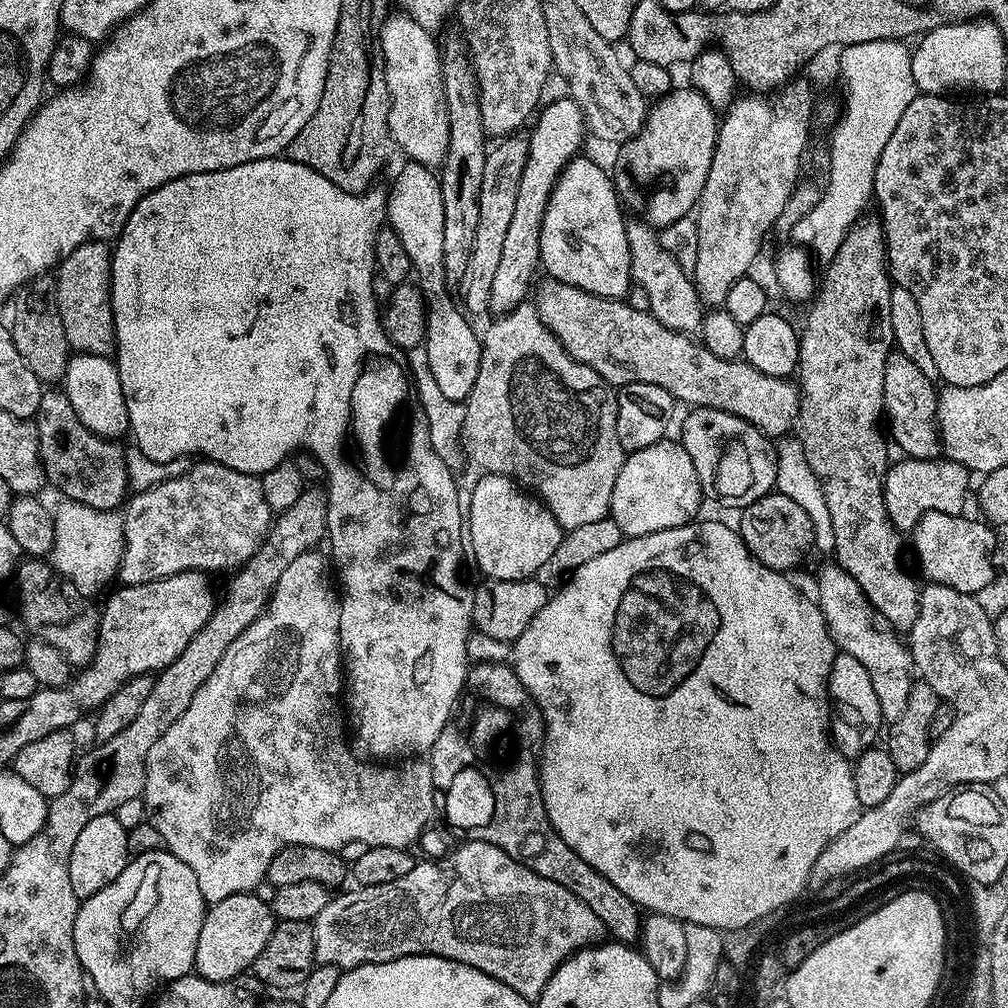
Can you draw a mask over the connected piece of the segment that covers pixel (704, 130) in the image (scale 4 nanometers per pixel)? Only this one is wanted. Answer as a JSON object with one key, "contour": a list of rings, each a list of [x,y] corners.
{"contour":[[[673,87],[667,96],[659,97],[651,105],[642,131],[634,139],[619,145],[620,157],[616,160],[616,172],[614,171],[616,195],[629,209],[632,207],[636,211],[633,213],[639,219],[657,230],[689,215],[699,205],[700,195],[706,186],[706,178],[710,174],[710,162],[716,149],[717,127],[717,109],[712,108],[710,102],[706,102],[706,98],[702,98],[697,88]]]}

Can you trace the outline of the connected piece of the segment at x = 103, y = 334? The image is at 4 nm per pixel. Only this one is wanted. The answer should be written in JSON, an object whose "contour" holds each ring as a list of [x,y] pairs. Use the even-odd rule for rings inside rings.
{"contour":[[[91,240],[61,260],[55,269],[56,305],[62,314],[66,342],[73,353],[111,357],[116,351],[112,313],[112,248],[103,240]]]}

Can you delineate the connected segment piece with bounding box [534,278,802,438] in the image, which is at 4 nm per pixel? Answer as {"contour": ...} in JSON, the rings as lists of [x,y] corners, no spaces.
{"contour":[[[548,278],[545,281],[545,284],[540,289],[537,287],[534,292],[534,303],[542,322],[575,360],[590,366],[607,384],[623,386],[646,382],[650,386],[662,386],[662,390],[669,392],[672,399],[681,405],[688,404],[687,406],[693,409],[710,407],[737,415],[738,418],[760,428],[771,438],[787,437],[791,433],[788,431],[797,427],[802,397],[799,387],[791,379],[762,374],[762,370],[750,366],[743,358],[717,358],[710,354],[710,350],[706,350],[706,346],[699,339],[683,336],[681,332],[662,326],[662,322],[658,322],[658,318],[654,318],[651,312],[634,310],[634,306],[630,306],[623,299],[611,300],[605,296],[590,294],[561,280]]]}

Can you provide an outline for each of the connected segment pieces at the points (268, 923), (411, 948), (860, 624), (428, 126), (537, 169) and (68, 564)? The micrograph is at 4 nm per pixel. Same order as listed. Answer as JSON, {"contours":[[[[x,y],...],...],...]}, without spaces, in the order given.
{"contours":[[[[255,891],[230,894],[230,898],[222,898],[222,902],[205,911],[202,930],[198,933],[195,975],[210,982],[226,982],[243,977],[240,975],[251,969],[278,923],[271,903],[256,895],[260,894]]],[[[469,839],[462,844],[464,845],[461,848],[459,845],[443,858],[428,858],[423,862],[417,862],[414,870],[410,870],[410,874],[406,874],[394,882],[365,888],[356,886],[353,887],[353,892],[344,892],[341,896],[333,895],[328,901],[326,910],[322,910],[322,914],[318,914],[315,920],[311,921],[314,930],[316,963],[332,964],[335,968],[347,970],[357,968],[360,964],[390,962],[403,956],[441,956],[447,960],[462,962],[466,966],[474,966],[474,970],[482,970],[482,974],[490,974],[490,978],[498,978],[498,982],[510,986],[510,990],[518,990],[518,994],[522,994],[522,998],[533,1002],[539,1001],[546,982],[550,982],[550,978],[556,973],[560,963],[579,952],[581,948],[587,948],[597,943],[605,935],[604,923],[600,921],[598,914],[594,914],[594,910],[590,910],[590,906],[586,906],[586,902],[579,900],[574,894],[570,894],[570,890],[566,890],[566,886],[562,886],[558,882],[550,882],[550,878],[538,875],[535,867],[519,864],[517,860],[507,856],[501,848],[489,844],[487,839]]],[[[829,562],[817,574],[816,592],[820,609],[826,618],[826,626],[837,649],[846,654],[854,654],[854,658],[858,658],[858,662],[866,666],[870,682],[874,682],[874,694],[878,694],[878,706],[882,706],[885,721],[891,722],[902,718],[906,711],[906,702],[910,699],[914,679],[911,647],[905,641],[903,644],[896,637],[899,635],[895,631],[878,623],[878,613],[868,600],[868,595],[839,564]]],[[[407,14],[389,15],[380,28],[380,45],[384,51],[384,73],[386,86],[390,94],[390,134],[392,143],[408,155],[413,164],[425,164],[433,170],[439,169],[446,158],[450,146],[450,122],[444,101],[444,65],[442,63],[442,48],[429,29],[423,28]]],[[[563,99],[556,100],[553,104],[545,103],[531,125],[532,136],[527,137],[526,170],[522,172],[522,182],[518,184],[518,202],[514,205],[514,215],[502,246],[502,259],[494,274],[494,283],[490,286],[489,313],[503,314],[525,303],[533,287],[532,279],[535,278],[536,271],[541,271],[540,239],[548,203],[565,168],[583,149],[580,147],[584,144],[584,136],[586,137],[582,110],[575,100]]],[[[61,499],[59,503],[60,505],[54,508],[56,543],[50,553],[50,563],[65,581],[74,585],[77,592],[93,594],[92,592],[99,588],[106,587],[111,580],[117,579],[124,553],[124,521],[118,518],[115,511],[96,510],[94,506],[86,506],[73,500]]]]}

